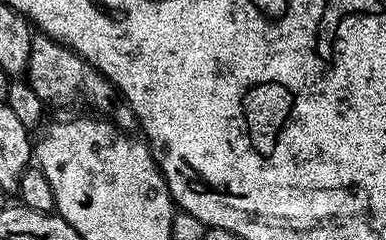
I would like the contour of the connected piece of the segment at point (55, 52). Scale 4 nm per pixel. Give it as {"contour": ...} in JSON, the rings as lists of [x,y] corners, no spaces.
{"contour":[[[37,33],[33,36],[27,81],[31,89],[35,89],[42,103],[50,108],[73,107],[76,103],[82,103],[83,106],[90,107],[93,110],[90,112],[93,113],[105,113],[101,111],[110,110],[108,118],[113,126],[121,131],[133,133],[138,130],[137,118],[129,106],[113,107],[113,102],[118,102],[119,96],[109,79],[103,73],[96,71],[79,53],[55,42],[49,35]]]}

